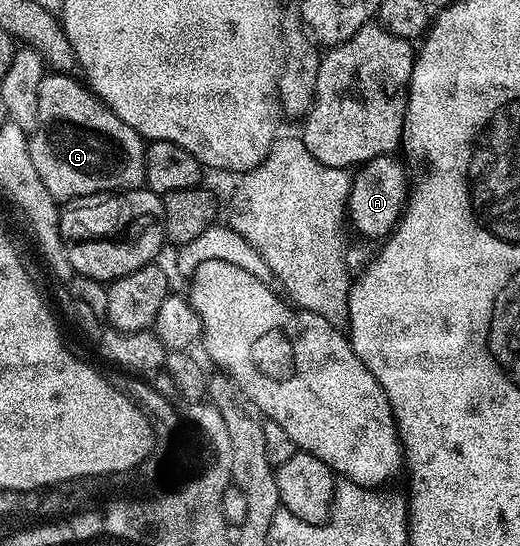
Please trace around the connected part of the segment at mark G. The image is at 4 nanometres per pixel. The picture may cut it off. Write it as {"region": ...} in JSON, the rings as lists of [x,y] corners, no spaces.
{"region":[[[48,73],[36,89],[36,117],[28,138],[32,165],[36,165],[40,181],[44,181],[44,189],[48,189],[54,199],[73,201],[101,196],[101,191],[141,188],[146,181],[146,148],[142,136],[132,129],[132,125],[124,125],[124,121],[120,121],[81,78],[74,78],[73,74]]]}

